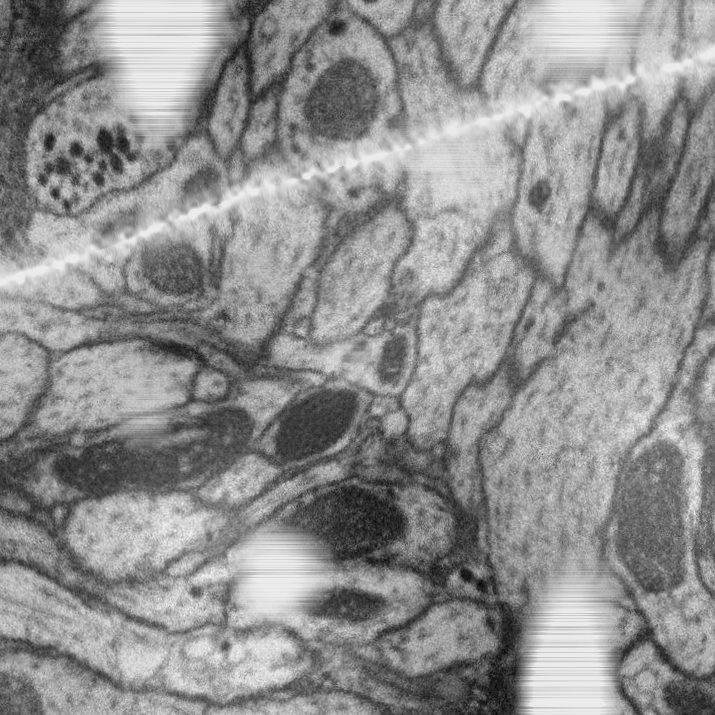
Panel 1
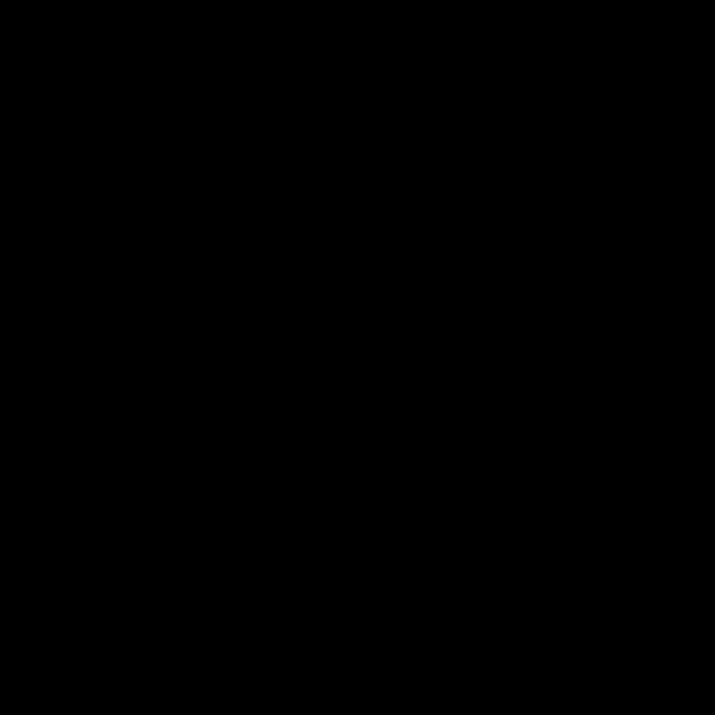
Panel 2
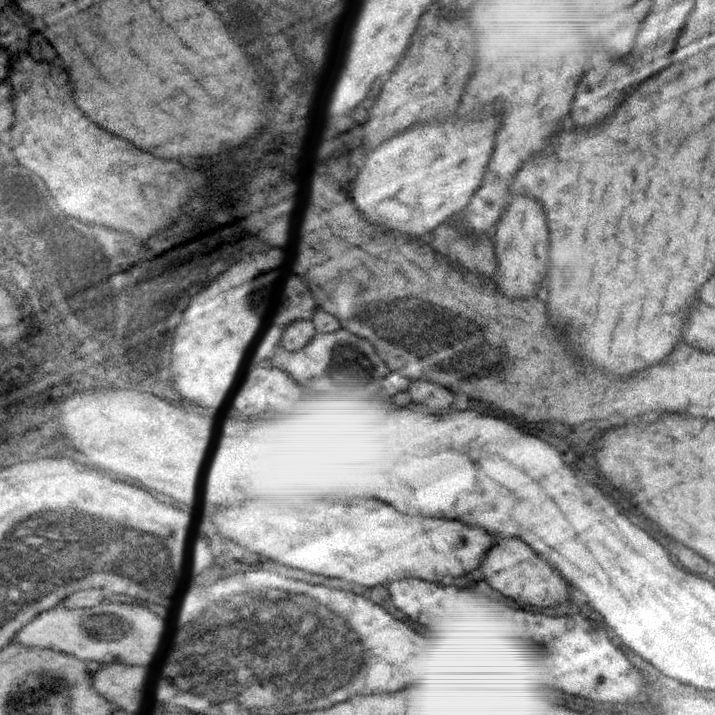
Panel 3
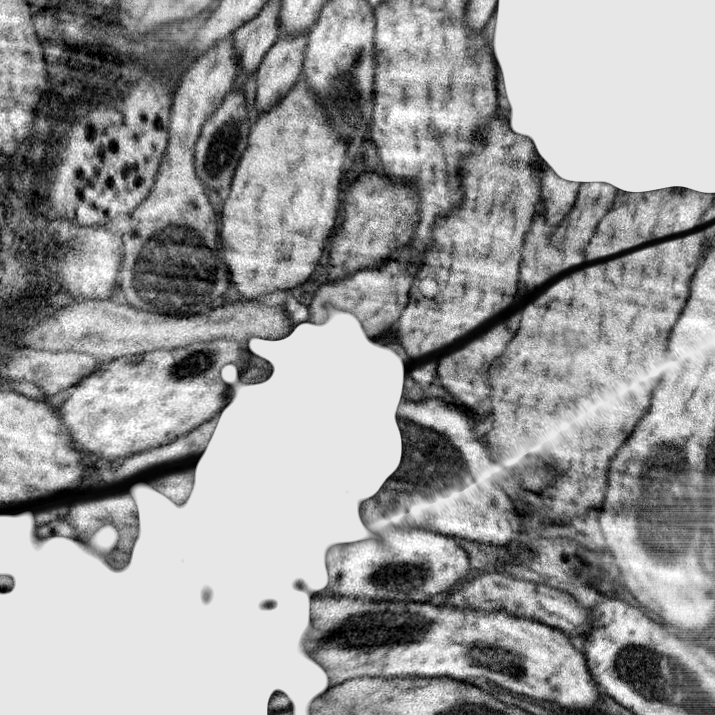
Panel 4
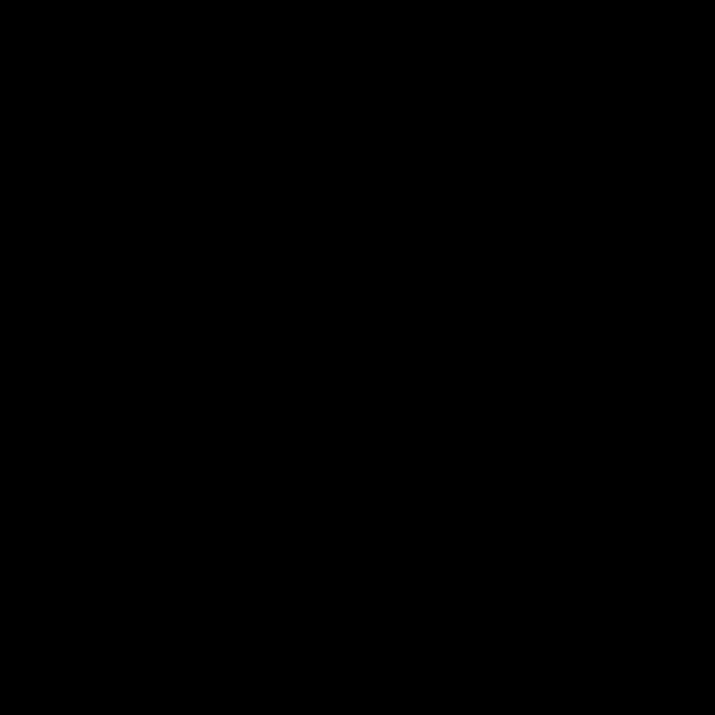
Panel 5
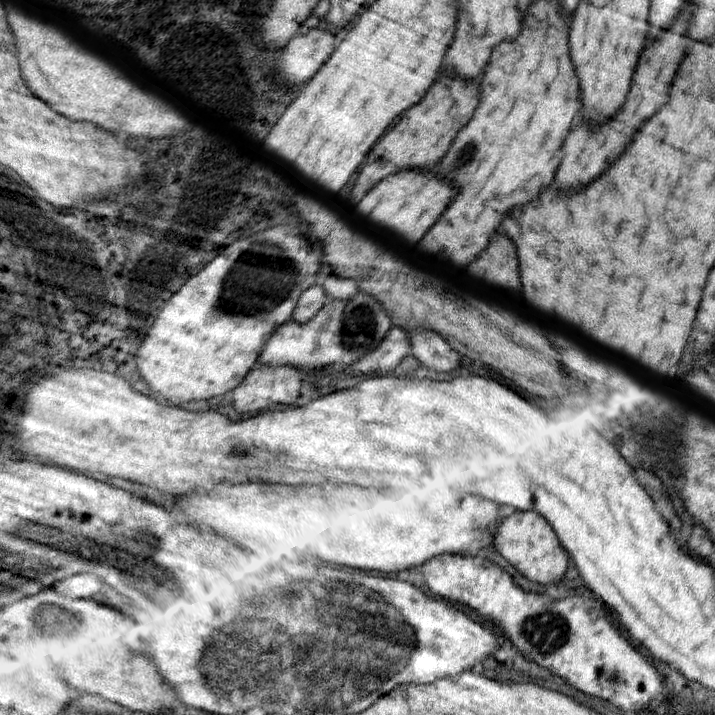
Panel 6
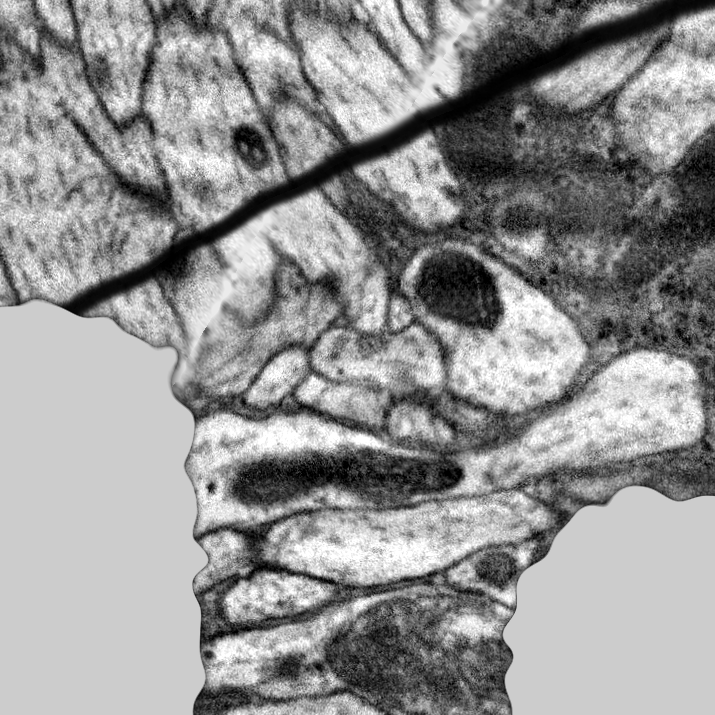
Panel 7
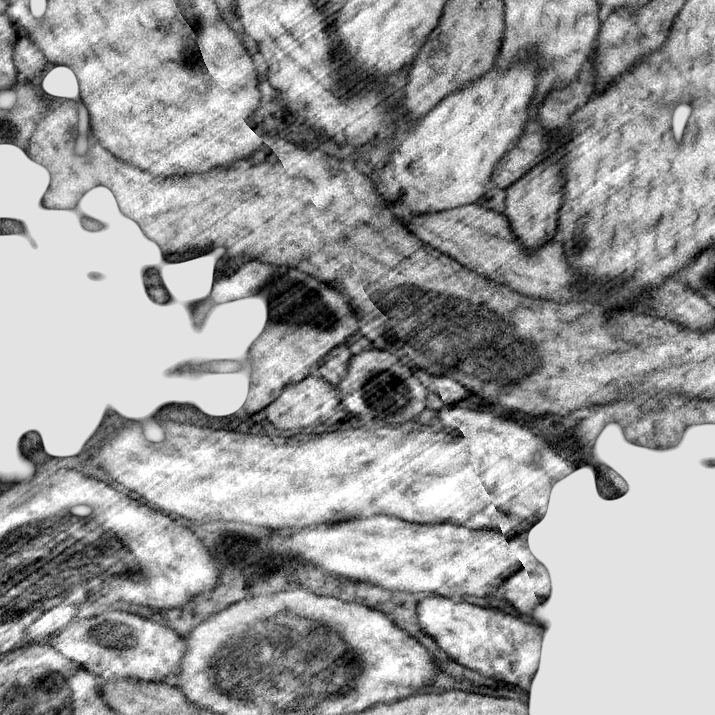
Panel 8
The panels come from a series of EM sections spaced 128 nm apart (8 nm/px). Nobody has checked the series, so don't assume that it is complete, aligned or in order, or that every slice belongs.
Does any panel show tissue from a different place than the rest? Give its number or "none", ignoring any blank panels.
none

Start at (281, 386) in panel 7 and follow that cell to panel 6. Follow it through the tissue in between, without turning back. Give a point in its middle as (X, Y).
(431, 351)

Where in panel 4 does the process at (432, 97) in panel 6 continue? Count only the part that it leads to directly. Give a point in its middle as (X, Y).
(380, 218)

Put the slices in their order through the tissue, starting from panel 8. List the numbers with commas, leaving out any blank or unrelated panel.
8, 3, 6, 7, 4, 1

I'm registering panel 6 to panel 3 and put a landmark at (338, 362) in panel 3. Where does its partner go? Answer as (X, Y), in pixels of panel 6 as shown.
(353, 331)

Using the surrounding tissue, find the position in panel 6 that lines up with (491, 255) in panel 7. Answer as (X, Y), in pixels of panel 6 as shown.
(217, 262)

